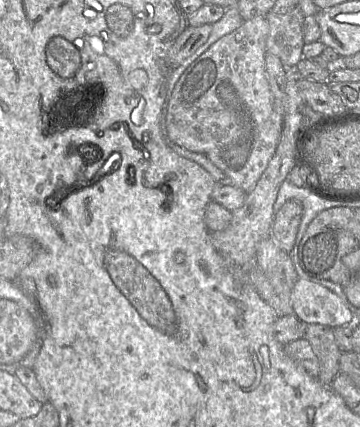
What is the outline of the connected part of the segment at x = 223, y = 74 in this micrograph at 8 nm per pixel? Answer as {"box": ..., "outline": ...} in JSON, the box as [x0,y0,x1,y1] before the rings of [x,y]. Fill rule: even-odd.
{"box":[166,16,283,193],"outline":[[[257,16],[244,21],[236,30],[222,36],[184,71],[176,83],[168,103],[166,128],[170,140],[189,151],[205,155],[216,167],[225,173],[226,177],[232,181],[233,186],[240,188],[246,193],[249,193],[251,190],[253,190],[263,172],[267,168],[271,158],[275,153],[283,129],[282,106],[278,107],[277,111],[277,102],[274,100],[271,92],[265,68],[265,56],[267,53],[266,42],[268,34],[269,24],[267,21],[267,16]]]}

